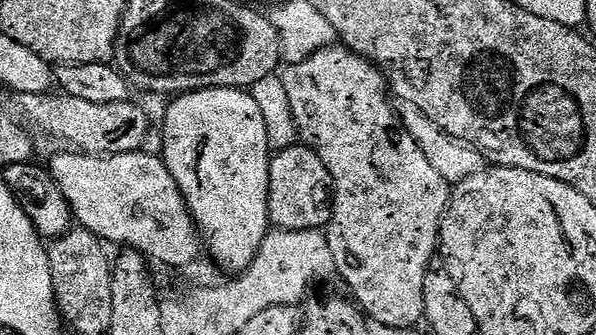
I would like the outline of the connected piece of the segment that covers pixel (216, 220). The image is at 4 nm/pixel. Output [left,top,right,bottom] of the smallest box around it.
[163,87,271,273]

